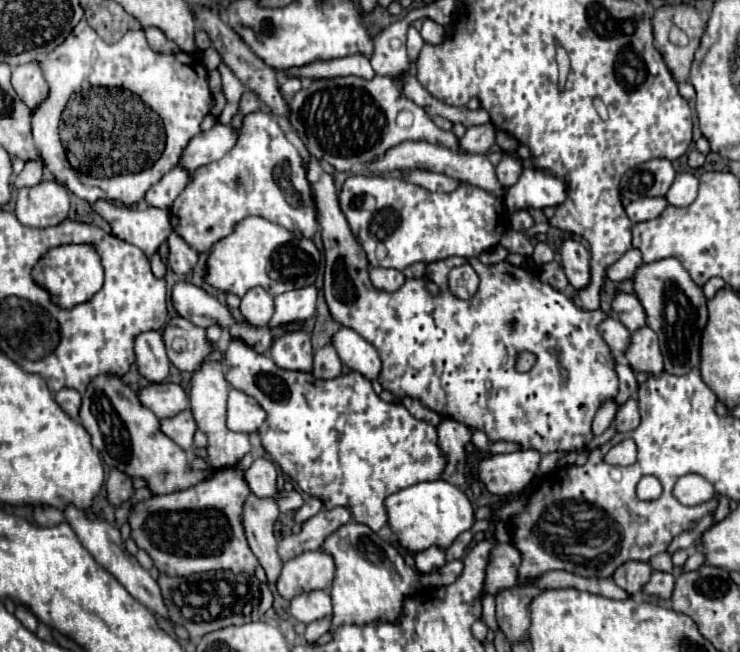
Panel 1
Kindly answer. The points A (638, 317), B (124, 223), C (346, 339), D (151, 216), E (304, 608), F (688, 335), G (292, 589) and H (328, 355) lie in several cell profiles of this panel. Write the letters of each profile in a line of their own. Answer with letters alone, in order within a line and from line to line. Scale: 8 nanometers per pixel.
A
B D
C
E
F
G
H

